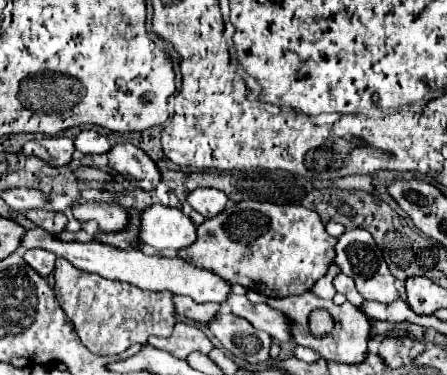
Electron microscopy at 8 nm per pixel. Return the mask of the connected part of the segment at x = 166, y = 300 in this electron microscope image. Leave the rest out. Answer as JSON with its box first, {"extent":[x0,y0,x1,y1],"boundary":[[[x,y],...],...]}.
{"extent":[54,258,176,354],"boundary":[[[64,258],[56,260],[54,278],[54,292],[58,302],[74,324],[80,340],[84,346],[88,346],[88,350],[92,350],[92,354],[120,354],[136,342],[148,342],[148,336],[172,334],[172,326],[176,324],[176,310],[172,306],[172,294],[168,292],[144,292],[132,284],[104,280],[96,274],[74,268]]]}

